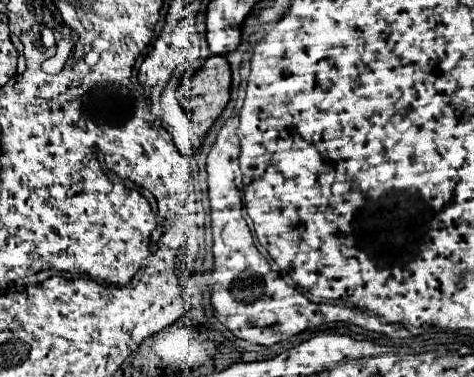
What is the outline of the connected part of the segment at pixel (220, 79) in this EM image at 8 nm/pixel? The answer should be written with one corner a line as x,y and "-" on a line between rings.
223,55
219,57
219,61
215,61
215,57
209,57
203,69
207,69
209,79
201,79
201,71
197,71
191,87
193,98
183,98
180,101
189,118
197,119
195,135
207,135
231,99
231,69
227,59

